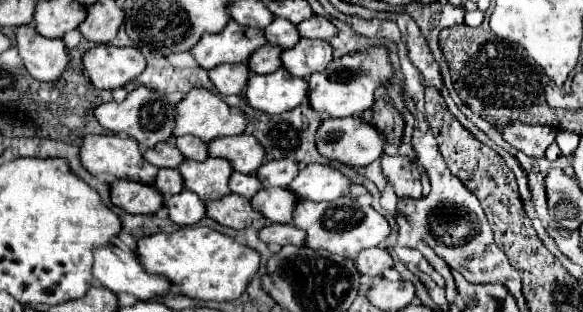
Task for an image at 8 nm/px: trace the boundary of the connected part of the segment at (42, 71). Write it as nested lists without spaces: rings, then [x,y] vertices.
[[[18,26],[16,28],[16,48],[18,48],[20,58],[24,60],[26,70],[38,82],[54,82],[54,80],[58,80],[60,74],[68,66],[68,52],[66,52],[64,42],[62,40],[48,40],[48,38],[38,36],[32,26]]]

